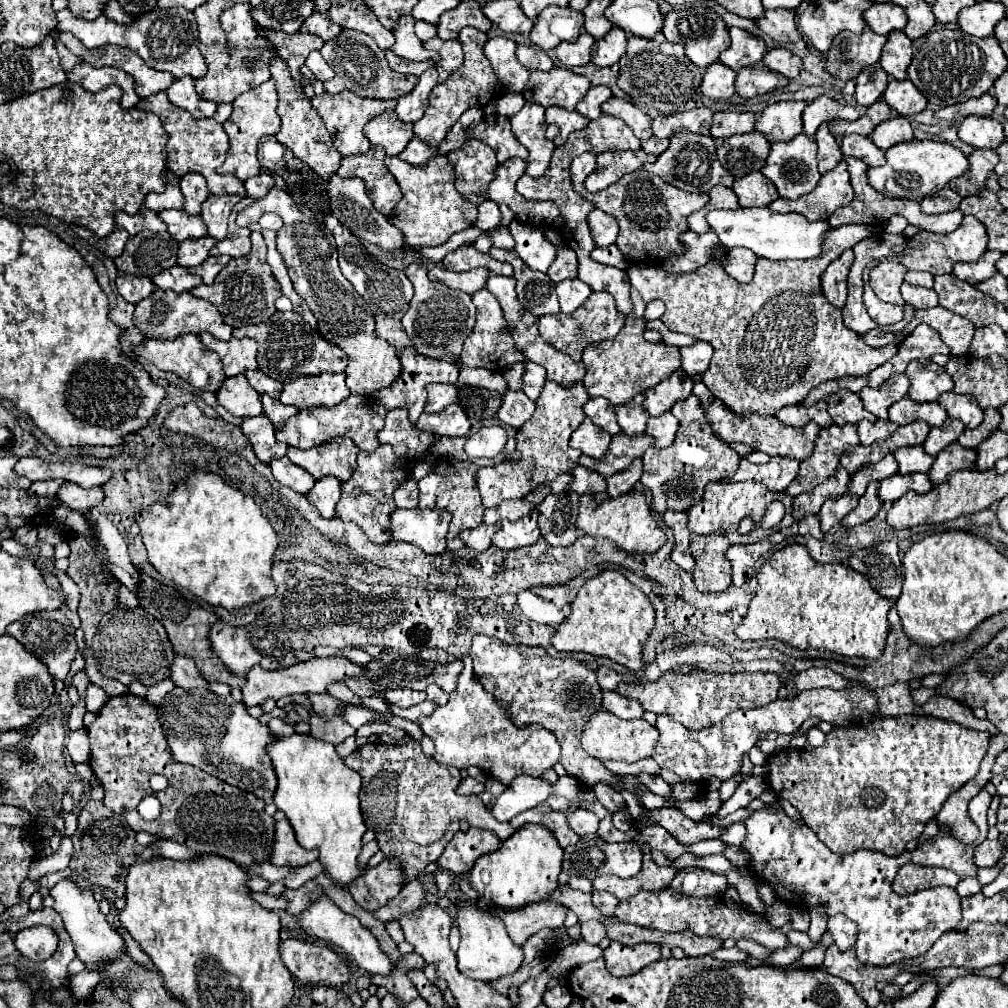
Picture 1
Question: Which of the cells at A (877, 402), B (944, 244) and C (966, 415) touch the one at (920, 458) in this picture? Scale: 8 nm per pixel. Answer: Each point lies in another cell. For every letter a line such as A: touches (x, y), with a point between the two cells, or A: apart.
A: apart
B: apart
C: apart

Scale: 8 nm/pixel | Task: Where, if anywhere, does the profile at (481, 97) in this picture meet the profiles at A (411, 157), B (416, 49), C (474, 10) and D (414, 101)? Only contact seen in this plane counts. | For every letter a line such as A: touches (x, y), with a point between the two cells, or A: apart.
A: touches (425, 142)
B: apart
C: touches (474, 28)
D: touches (427, 104)

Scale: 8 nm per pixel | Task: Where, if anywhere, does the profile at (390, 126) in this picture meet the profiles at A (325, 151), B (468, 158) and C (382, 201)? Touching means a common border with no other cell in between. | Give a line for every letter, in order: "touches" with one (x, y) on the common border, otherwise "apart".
A: apart
B: apart
C: touches (380, 147)

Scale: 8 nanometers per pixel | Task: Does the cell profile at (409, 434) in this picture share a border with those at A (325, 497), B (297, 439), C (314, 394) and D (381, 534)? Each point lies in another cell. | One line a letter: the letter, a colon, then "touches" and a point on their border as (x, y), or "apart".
A: apart
B: touches (381, 428)
C: apart
D: touches (394, 453)

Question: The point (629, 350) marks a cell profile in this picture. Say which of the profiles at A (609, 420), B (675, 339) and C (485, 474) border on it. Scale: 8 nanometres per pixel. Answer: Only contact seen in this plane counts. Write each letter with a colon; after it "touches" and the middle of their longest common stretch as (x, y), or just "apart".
A: touches (604, 398)
B: touches (670, 344)
C: touches (585, 389)

